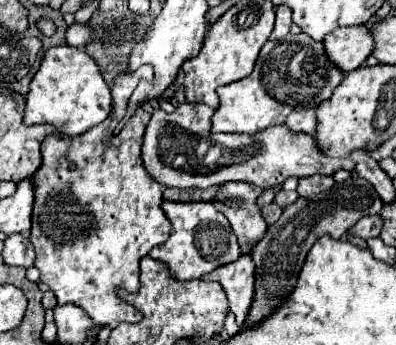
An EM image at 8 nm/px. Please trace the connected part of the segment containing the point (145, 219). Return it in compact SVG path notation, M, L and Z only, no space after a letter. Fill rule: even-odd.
M140 66L134 72L122 72L114 78L112 86L112 112L96 128L80 136L46 136L42 142L42 166L32 176L34 208L32 208L32 234L30 240L36 248L34 266L40 270L40 280L56 294L58 304L76 304L102 326L116 326L120 322L140 322L142 314L114 294L116 286L128 292L138 290L138 262L154 246L168 240L172 224L162 212L162 184L156 182L142 164L142 136L150 114L138 108L124 128L114 134L118 122L126 116L128 98L140 80L154 80L152 66Z

